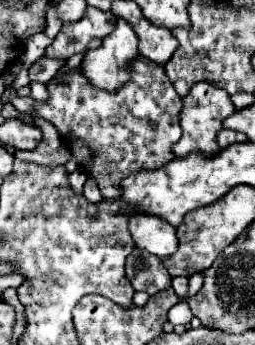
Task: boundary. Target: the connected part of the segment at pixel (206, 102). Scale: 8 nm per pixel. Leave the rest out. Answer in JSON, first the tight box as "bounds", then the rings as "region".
{"bounds":[173,82,235,156],"region":[[[199,82],[195,84],[187,98],[183,98],[183,110],[181,110],[181,128],[183,128],[183,136],[179,138],[179,142],[173,146],[175,156],[187,156],[193,150],[201,150],[207,156],[213,156],[219,152],[217,146],[217,132],[223,128],[223,120],[227,116],[231,116],[235,112],[235,106],[231,102],[231,98],[225,94],[225,90],[215,88],[209,82]]]}

